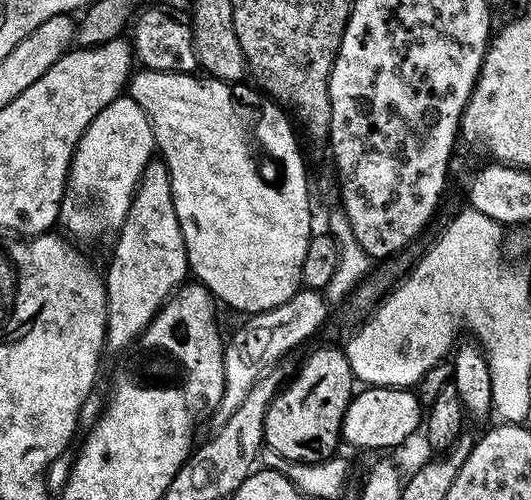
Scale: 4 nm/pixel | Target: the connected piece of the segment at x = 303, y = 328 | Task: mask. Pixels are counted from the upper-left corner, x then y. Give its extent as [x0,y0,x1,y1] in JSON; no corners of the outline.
[212,287,328,425]

